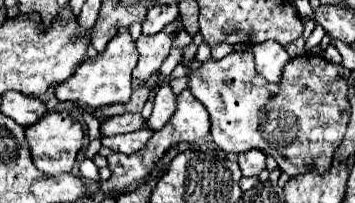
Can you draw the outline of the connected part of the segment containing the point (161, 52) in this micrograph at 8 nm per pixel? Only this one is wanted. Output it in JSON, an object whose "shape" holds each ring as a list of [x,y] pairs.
{"shape":[[[178,17],[174,23],[166,25],[156,35],[140,35],[136,39],[138,47],[138,65],[134,69],[134,79],[146,81],[154,71],[160,69],[162,61],[168,57],[172,41],[178,35],[178,29],[182,27],[182,19]]]}

